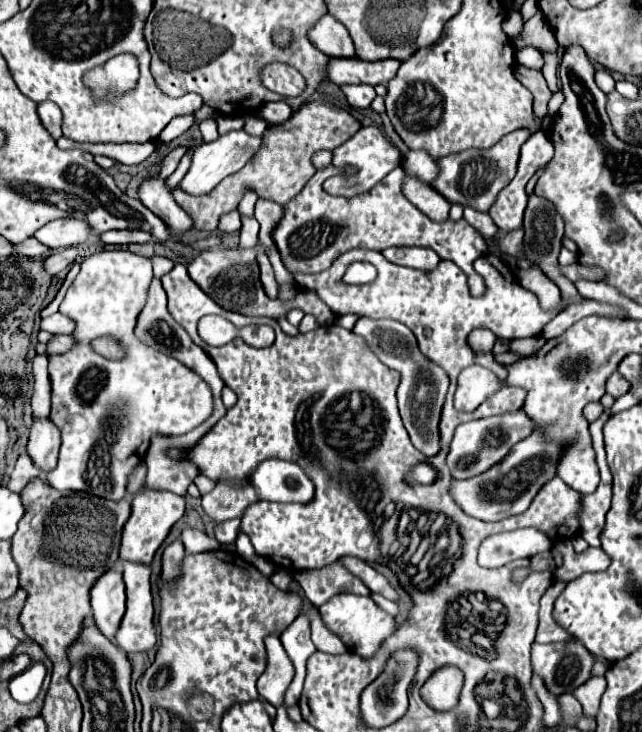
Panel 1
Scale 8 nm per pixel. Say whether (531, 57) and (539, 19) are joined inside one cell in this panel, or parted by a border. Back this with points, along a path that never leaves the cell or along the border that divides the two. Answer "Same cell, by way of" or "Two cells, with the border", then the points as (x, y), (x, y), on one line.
Two cells, with the border (516, 49), (521, 49), (524, 47), (535, 47), (542, 50)

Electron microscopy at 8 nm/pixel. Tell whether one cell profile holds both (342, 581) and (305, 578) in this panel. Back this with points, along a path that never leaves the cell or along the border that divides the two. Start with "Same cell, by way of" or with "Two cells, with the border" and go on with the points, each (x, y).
Same cell, by way of (325, 573)

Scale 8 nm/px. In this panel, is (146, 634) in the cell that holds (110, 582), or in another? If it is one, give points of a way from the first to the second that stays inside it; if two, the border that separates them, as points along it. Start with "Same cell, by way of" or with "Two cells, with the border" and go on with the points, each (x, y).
Two cells, with the border (116, 643), (116, 633), (119, 631), (121, 622), (123, 621), (124, 613), (126, 612), (126, 586), (122, 577), (122, 567), (120, 567), (119, 564)

